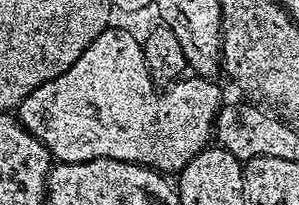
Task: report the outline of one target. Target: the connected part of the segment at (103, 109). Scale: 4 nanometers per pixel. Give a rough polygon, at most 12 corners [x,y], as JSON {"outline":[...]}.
{"outline":[[109,27],[18,118],[56,163],[178,173],[209,146],[220,87],[159,91]]}

